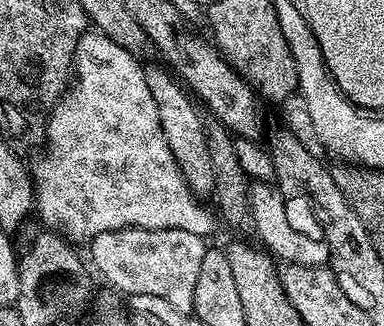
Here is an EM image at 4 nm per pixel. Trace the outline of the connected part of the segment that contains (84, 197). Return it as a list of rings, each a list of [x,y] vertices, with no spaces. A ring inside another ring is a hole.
[[[89,29],[79,37],[73,75],[71,86],[49,114],[43,144],[45,152],[31,163],[35,211],[38,216],[41,214],[45,222],[42,224],[74,245],[85,245],[99,237],[99,233],[128,227],[183,229],[209,237],[214,212],[209,212],[201,204],[204,202],[193,194],[171,153],[171,145],[167,145],[167,137],[163,137],[159,109],[155,109],[155,97],[151,97],[151,89],[147,89],[142,60],[127,53],[123,45],[115,45],[115,41],[100,31]]]

